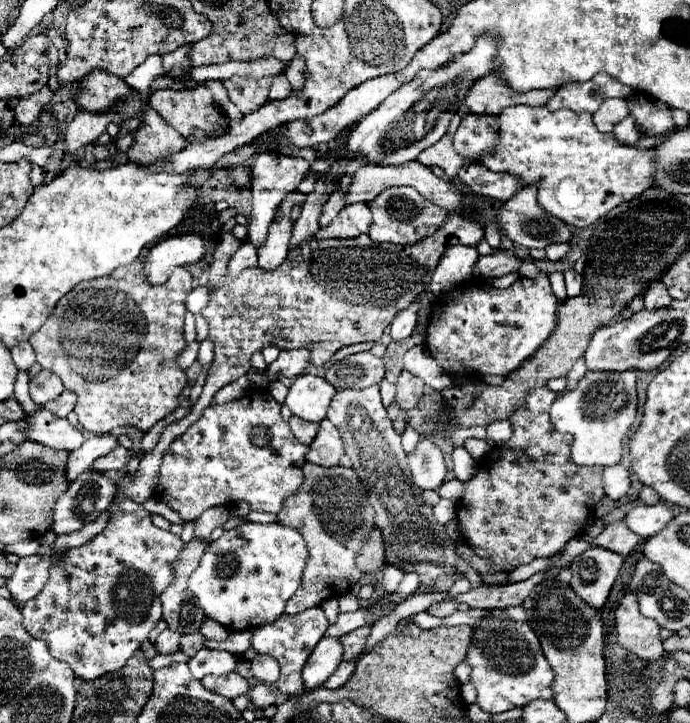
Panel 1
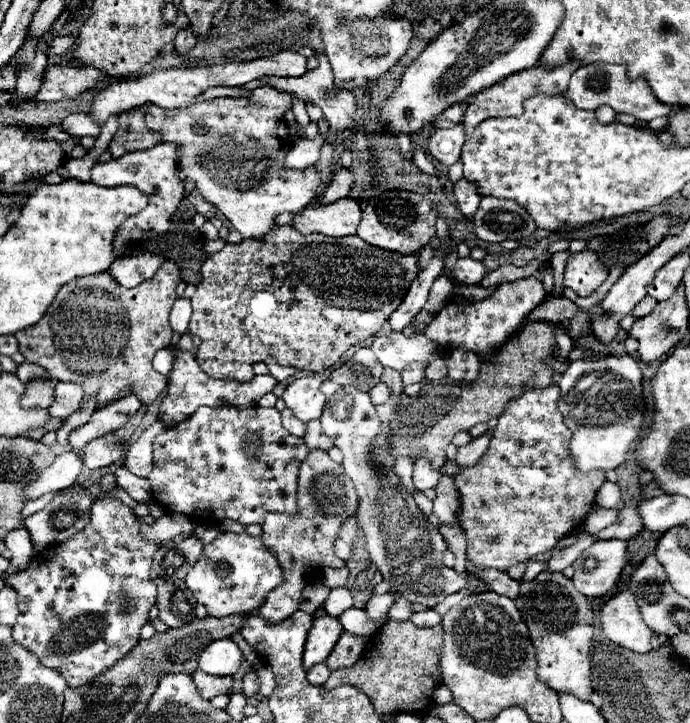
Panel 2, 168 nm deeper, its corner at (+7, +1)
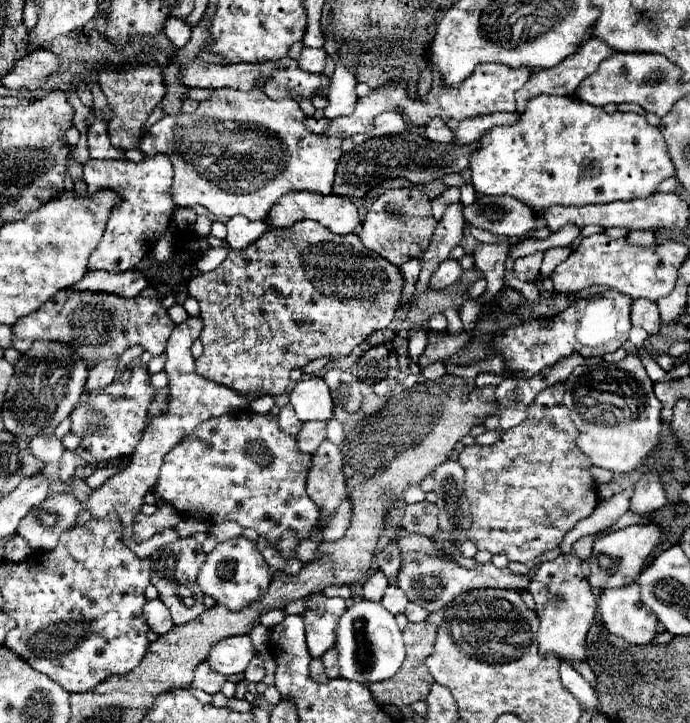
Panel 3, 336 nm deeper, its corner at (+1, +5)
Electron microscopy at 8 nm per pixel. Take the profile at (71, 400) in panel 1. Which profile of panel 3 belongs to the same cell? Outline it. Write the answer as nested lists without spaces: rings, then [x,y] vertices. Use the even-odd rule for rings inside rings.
[[[109,358],[109,360],[101,360],[91,368],[91,374],[87,378],[87,390],[95,390],[95,388],[103,388],[109,386],[115,380],[115,372],[119,366],[119,358]]]

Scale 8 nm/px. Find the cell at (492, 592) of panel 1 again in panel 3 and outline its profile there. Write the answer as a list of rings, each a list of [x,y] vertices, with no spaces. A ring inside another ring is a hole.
[[[583,536],[579,542],[573,544],[573,552],[575,552],[581,560],[587,560],[592,554],[595,540],[597,540],[597,536]]]

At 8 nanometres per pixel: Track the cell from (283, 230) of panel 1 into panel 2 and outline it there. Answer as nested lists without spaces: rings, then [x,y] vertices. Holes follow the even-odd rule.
[[[257,88],[247,100],[245,98],[213,98],[179,110],[163,110],[159,106],[149,106],[145,112],[145,122],[151,130],[161,132],[165,142],[175,142],[181,146],[179,174],[195,184],[205,200],[215,204],[223,216],[241,232],[245,240],[261,240],[271,228],[277,226],[275,218],[283,212],[293,212],[291,208],[307,208],[315,196],[323,194],[319,176],[315,168],[305,170],[285,170],[283,158],[291,146],[291,138],[283,120],[285,110],[291,108],[291,96],[275,92],[275,88]]]

